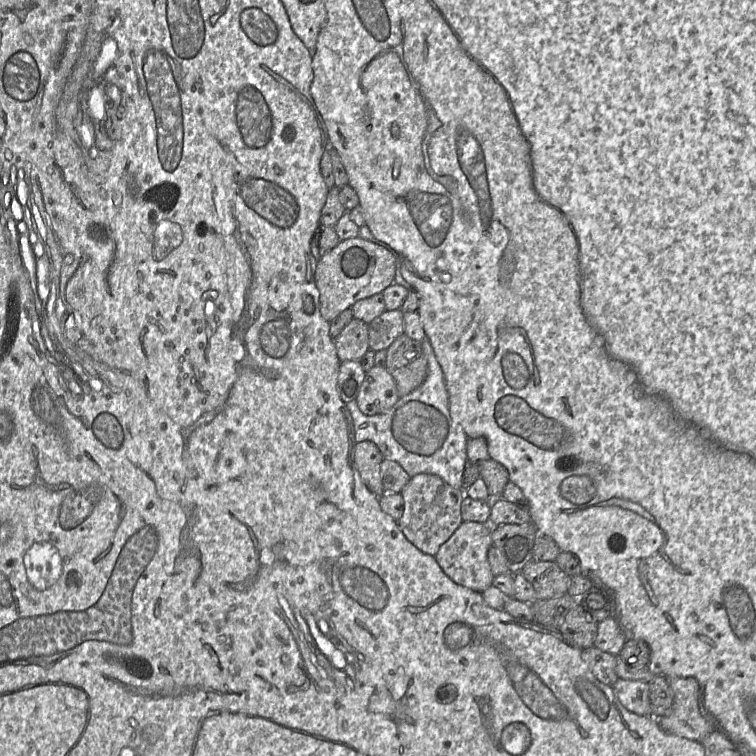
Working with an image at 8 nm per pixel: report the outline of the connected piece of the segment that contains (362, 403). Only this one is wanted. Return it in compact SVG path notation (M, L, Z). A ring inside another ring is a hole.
M372 367L366 372L356 402L368 416L389 411L400 399L395 380L385 367Z

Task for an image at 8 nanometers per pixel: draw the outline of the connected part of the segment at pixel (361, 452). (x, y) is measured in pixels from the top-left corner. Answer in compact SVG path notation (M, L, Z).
M371 441L355 443L353 461L365 486L377 497L385 492L382 485L380 467L384 457Z

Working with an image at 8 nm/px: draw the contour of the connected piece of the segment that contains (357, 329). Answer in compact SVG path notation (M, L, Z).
M353 318L334 338L340 361L359 361L369 350L368 324Z

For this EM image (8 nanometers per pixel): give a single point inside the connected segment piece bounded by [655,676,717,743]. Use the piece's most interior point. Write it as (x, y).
(684, 719)

